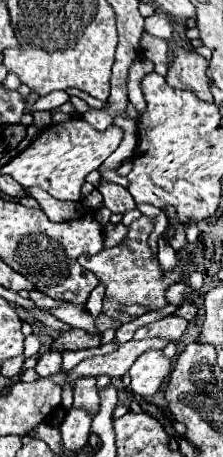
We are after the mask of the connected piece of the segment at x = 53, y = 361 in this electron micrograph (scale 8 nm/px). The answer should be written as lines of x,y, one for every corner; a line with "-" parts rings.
44,352
38,358
38,364
34,366
34,370
38,372
38,376
52,376
60,370
62,364
62,354
60,352

